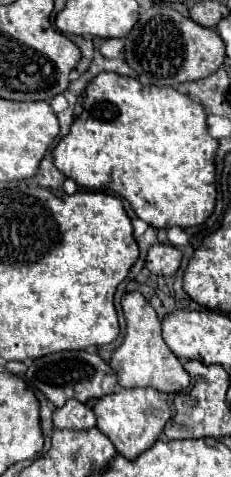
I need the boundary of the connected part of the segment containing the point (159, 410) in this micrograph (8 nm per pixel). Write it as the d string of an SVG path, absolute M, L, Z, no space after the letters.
M121 388L113 394L101 396L93 404L93 412L97 418L97 428L113 442L117 452L125 458L137 458L145 452L163 432L167 420L171 418L171 408L167 400L153 388Z

